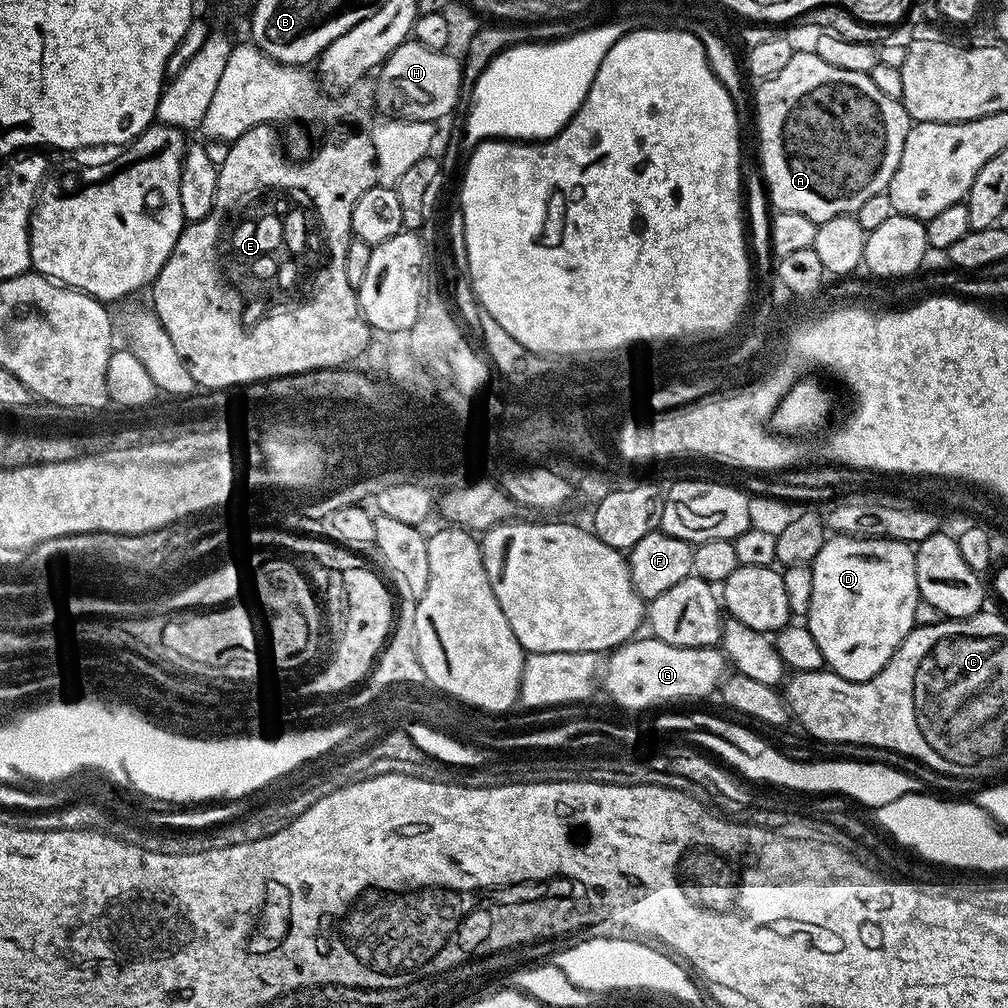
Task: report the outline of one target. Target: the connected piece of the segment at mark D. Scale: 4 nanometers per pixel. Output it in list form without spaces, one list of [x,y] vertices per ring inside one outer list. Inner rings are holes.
[[[829,535],[822,550],[811,562],[814,590],[806,623],[818,650],[822,650],[824,663],[842,678],[862,682],[874,678],[896,653],[896,648],[914,627],[914,614],[921,603],[916,577],[916,549],[905,540],[882,540],[879,536]]]

